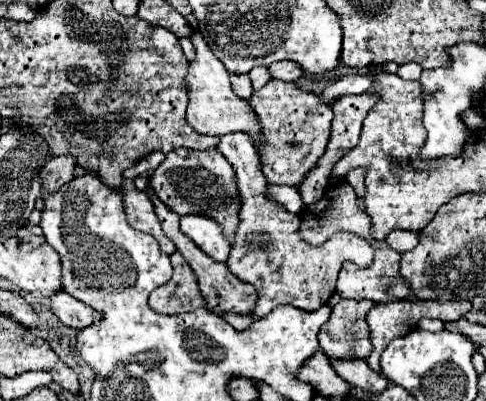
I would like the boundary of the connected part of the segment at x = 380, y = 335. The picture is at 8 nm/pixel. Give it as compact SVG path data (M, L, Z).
M397 300L397 302L389 302L389 304L375 304L369 312L367 312L367 324L369 324L369 340L373 344L373 350L369 354L369 358L365 360L369 364L371 370L381 372L381 364L379 358L383 354L383 350L387 348L387 344L393 338L405 336L409 332L413 332L417 328L417 322L421 318L441 318L443 322L455 322L459 320L465 312L469 310L469 302L457 302L457 300L449 300L449 302L411 302L411 300Z

